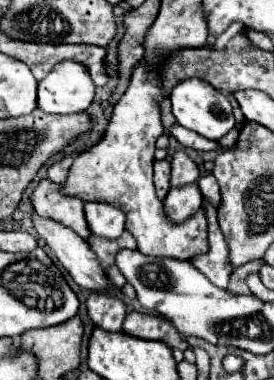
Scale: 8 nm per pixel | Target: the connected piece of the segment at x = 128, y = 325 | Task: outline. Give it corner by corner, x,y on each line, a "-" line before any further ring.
130,312
124,320
122,330
126,334
138,336
138,338
146,338
146,340
162,340
168,346
176,346
180,350
186,350
188,344
182,338
182,334
178,334
178,330
174,330
174,326
170,326
170,322
166,322
166,318
162,316
150,316
150,314
142,314
142,312

